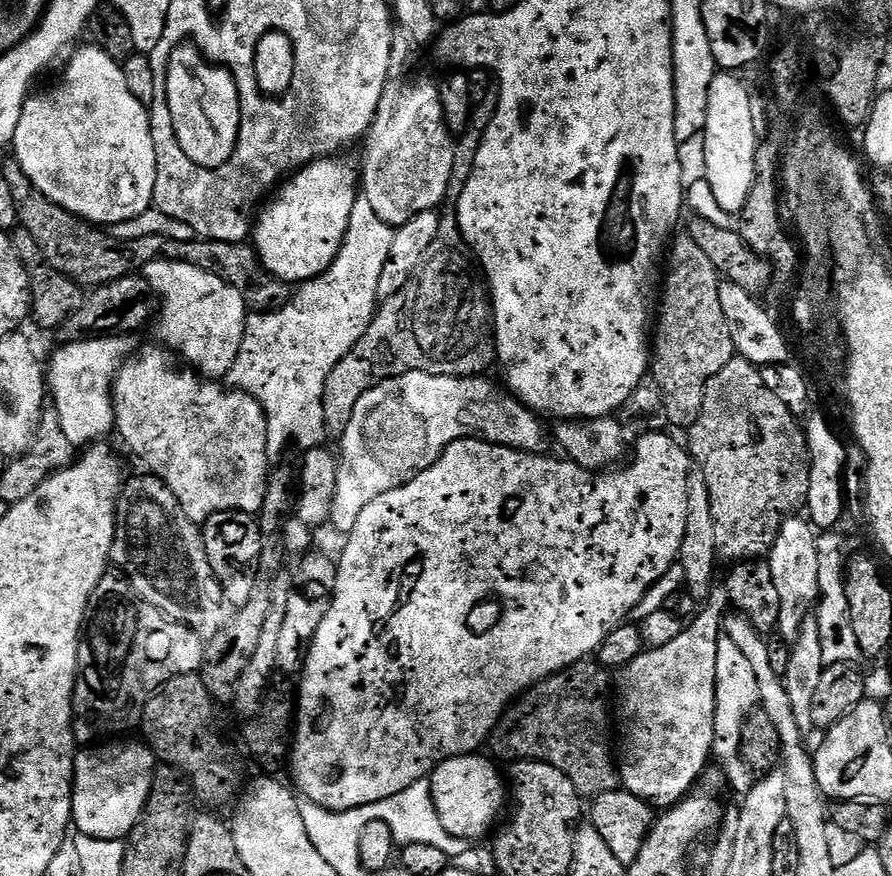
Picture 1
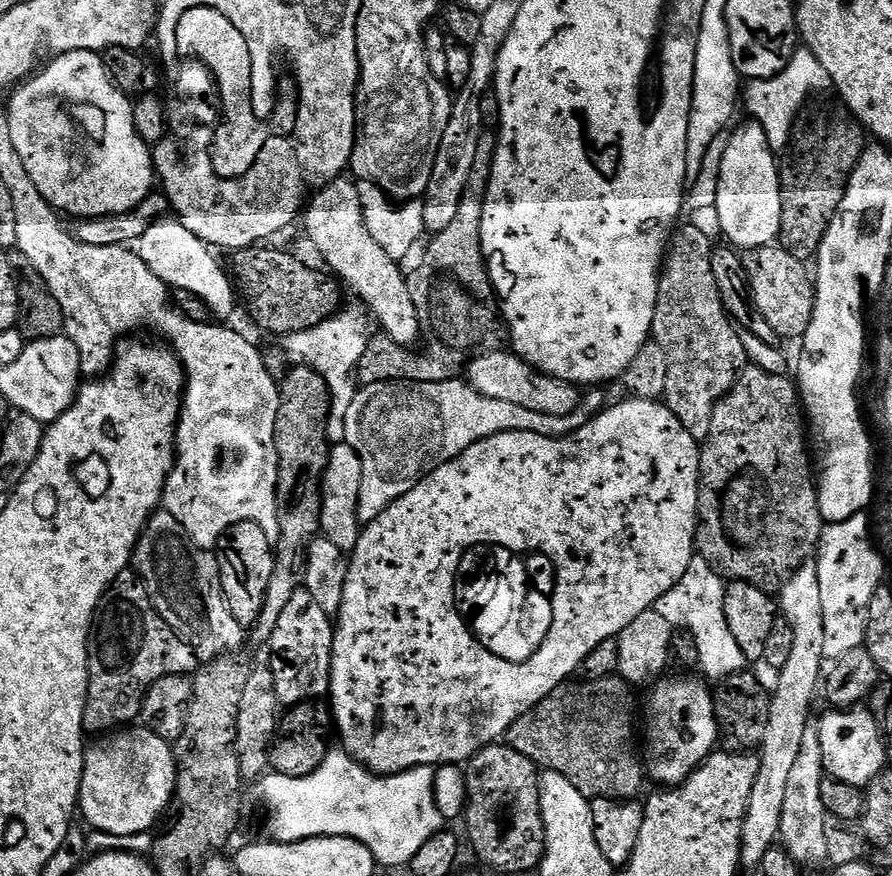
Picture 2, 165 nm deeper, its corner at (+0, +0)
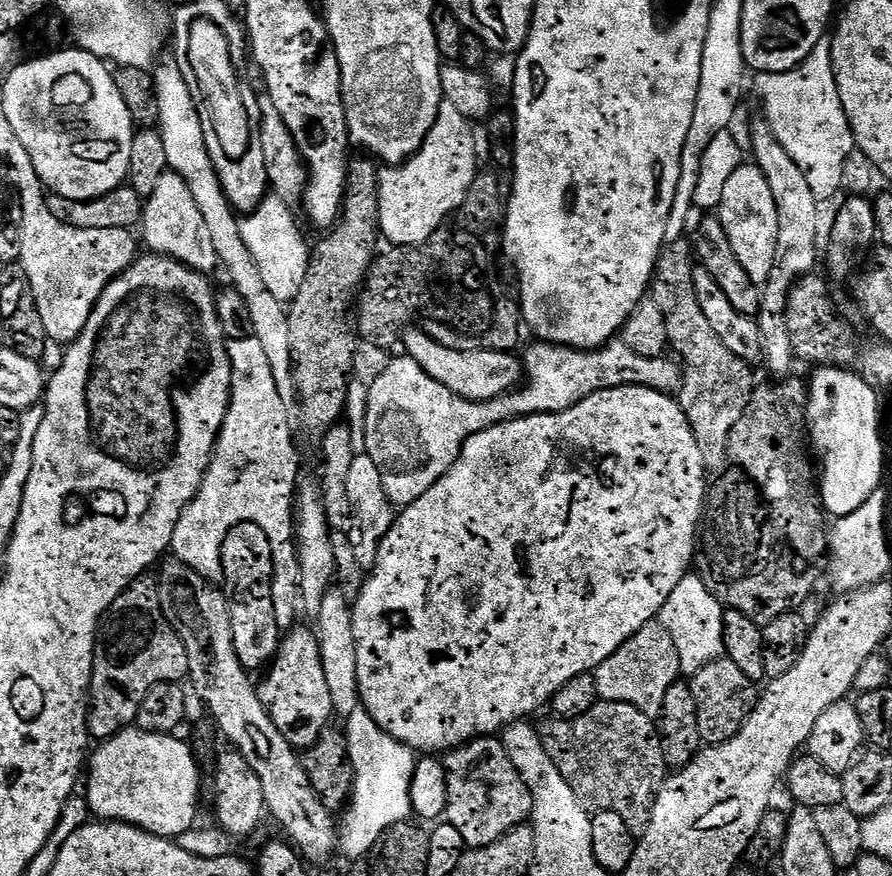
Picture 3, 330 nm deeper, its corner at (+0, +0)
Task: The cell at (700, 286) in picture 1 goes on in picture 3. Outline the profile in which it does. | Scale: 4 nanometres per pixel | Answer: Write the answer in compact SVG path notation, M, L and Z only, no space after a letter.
M687 239L665 245L656 263L656 275L650 285L650 298L658 302L662 314L666 314L668 343L682 365L682 379L678 399L680 409L686 414L702 450L705 469L720 470L728 458L728 443L738 418L750 406L750 398L758 387L752 377L753 365L747 364L722 343L714 334L714 326L702 314L700 299L696 293L696 268L694 248Z

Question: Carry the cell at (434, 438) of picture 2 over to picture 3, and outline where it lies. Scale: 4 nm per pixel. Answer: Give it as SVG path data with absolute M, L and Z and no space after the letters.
M623 339L611 340L601 348L585 350L582 348L567 348L561 344L546 344L532 342L525 352L522 352L522 363L526 373L526 383L519 390L513 390L493 400L467 400L450 391L442 382L438 382L422 368L414 358L400 354L397 360L392 360L376 376L376 381L368 384L368 409L364 415L364 430L362 439L367 455L374 458L380 468L382 480L386 486L386 494L394 506L413 504L430 486L454 466L460 457L462 446L474 434L486 430L495 424L505 424L507 420L516 420L519 416L533 416L543 412L561 412L594 394L601 388L610 390L618 386L646 386L659 392L676 394L680 391L682 368L675 359L668 360L667 355L646 357L635 352L624 344Z

